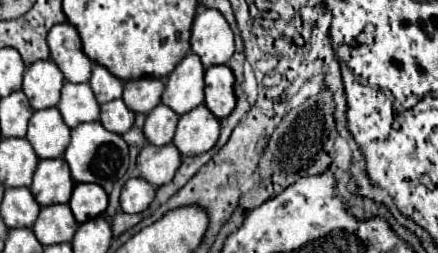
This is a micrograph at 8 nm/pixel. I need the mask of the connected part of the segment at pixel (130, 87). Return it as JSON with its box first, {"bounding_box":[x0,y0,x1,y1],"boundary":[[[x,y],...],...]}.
{"bounding_box":[123,78,165,114],"boundary":[[[141,78],[133,82],[125,82],[123,102],[133,112],[149,114],[159,104],[163,88],[165,88],[163,82],[157,78]]]}

